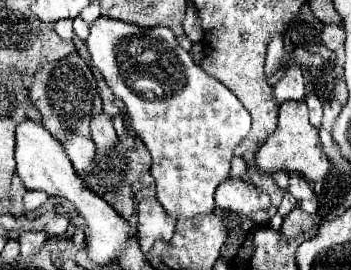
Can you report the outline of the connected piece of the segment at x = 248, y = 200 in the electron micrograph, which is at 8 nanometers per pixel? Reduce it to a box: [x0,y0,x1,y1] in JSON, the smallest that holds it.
[216,177,270,217]

